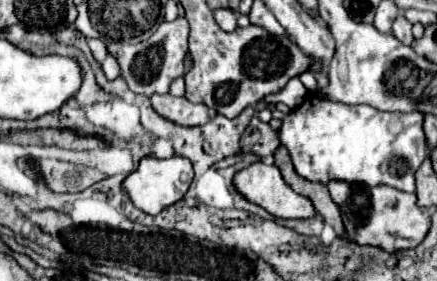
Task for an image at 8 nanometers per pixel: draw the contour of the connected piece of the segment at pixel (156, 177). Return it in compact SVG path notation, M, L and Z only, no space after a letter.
M146 156L140 160L138 168L124 178L122 190L130 196L130 200L134 202L136 208L154 216L154 214L162 212L166 206L178 202L186 194L190 182L192 182L192 176L194 176L194 170L192 170L192 164L188 158L172 156L172 158L160 160L160 158Z

